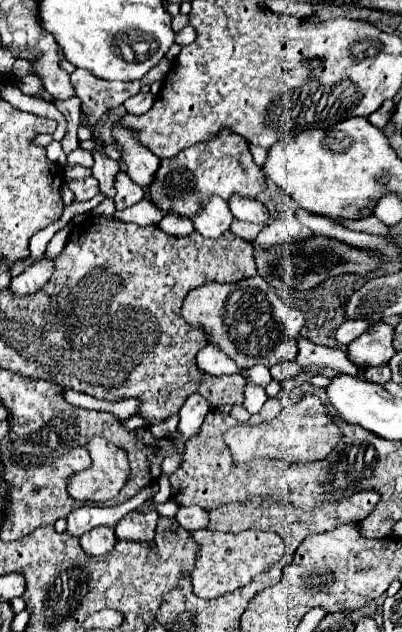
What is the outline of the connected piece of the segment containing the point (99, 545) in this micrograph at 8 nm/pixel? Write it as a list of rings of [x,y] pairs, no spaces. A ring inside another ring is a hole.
[[[95,527],[93,531],[81,535],[81,549],[91,557],[109,553],[115,543],[117,543],[117,539],[115,539],[115,531],[111,527]]]

